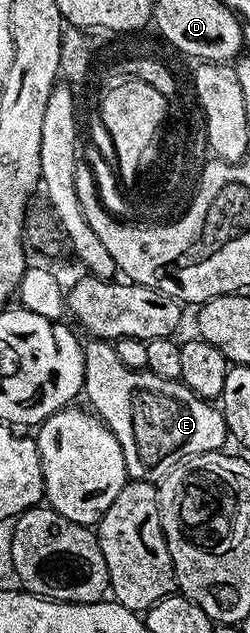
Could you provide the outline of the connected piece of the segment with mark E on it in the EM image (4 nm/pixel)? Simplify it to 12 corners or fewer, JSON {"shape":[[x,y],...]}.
{"shape":[[83,348],[90,410],[128,480],[158,484],[228,442],[222,410],[182,381]]}

